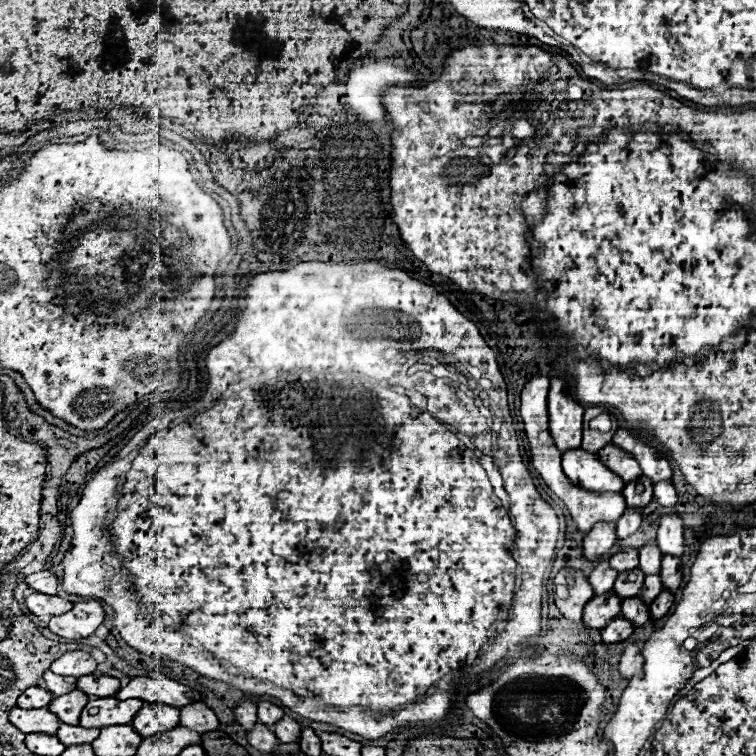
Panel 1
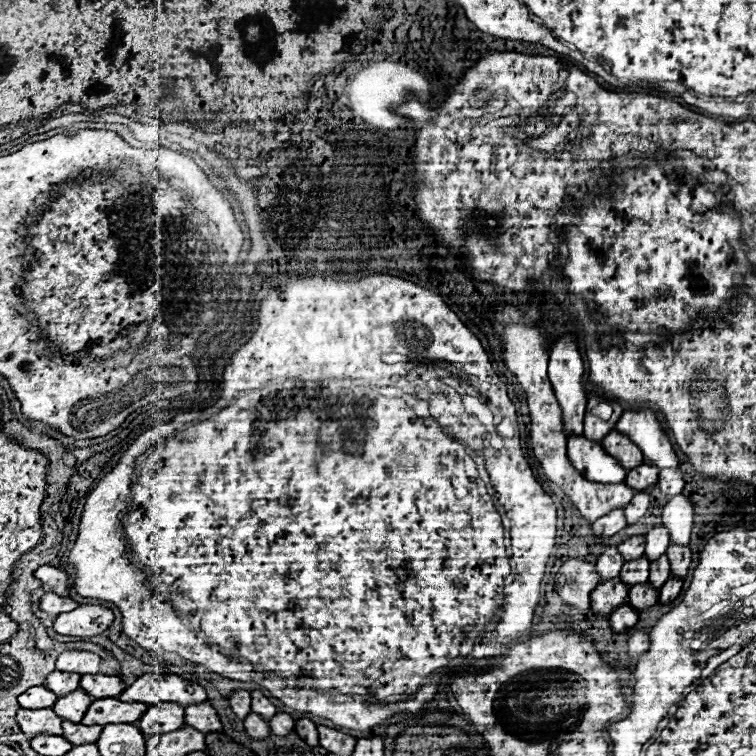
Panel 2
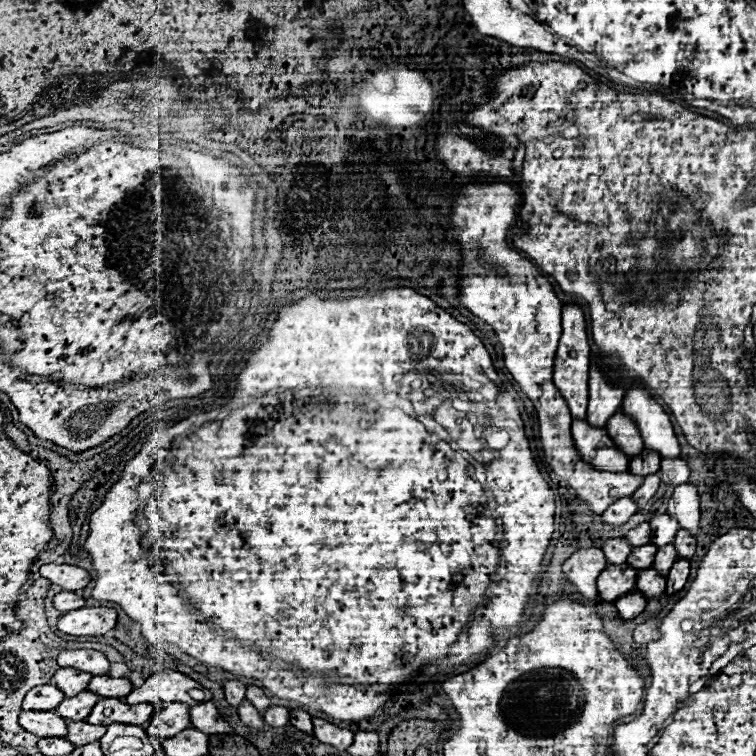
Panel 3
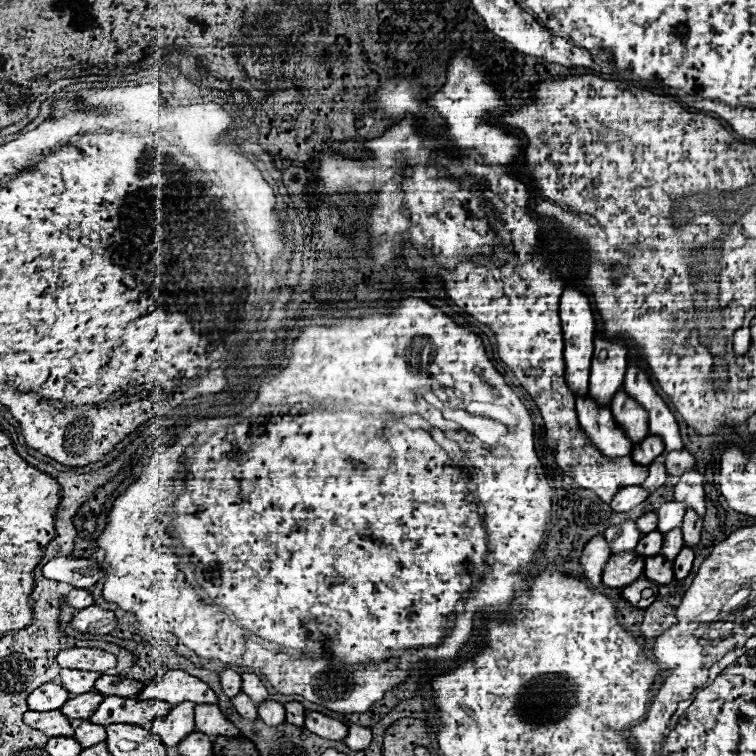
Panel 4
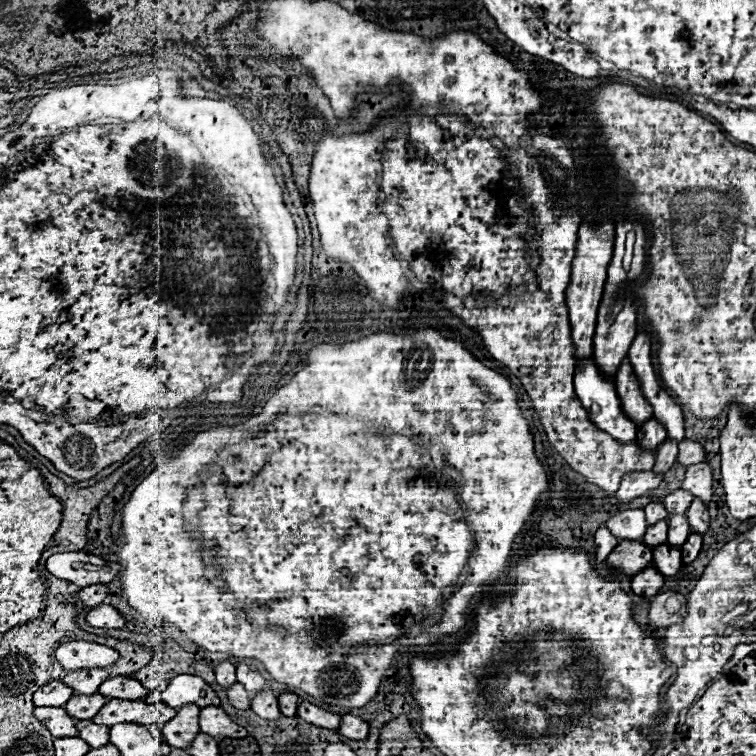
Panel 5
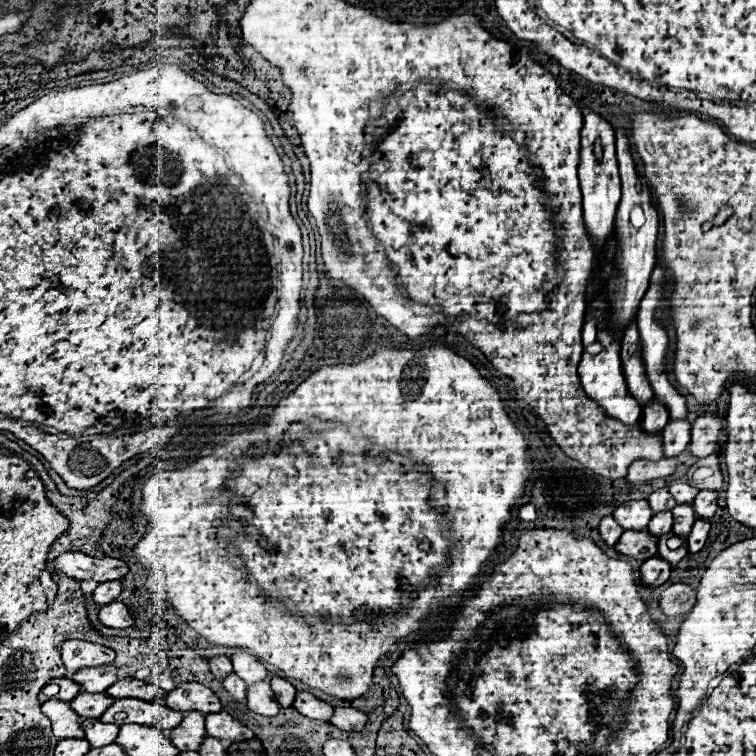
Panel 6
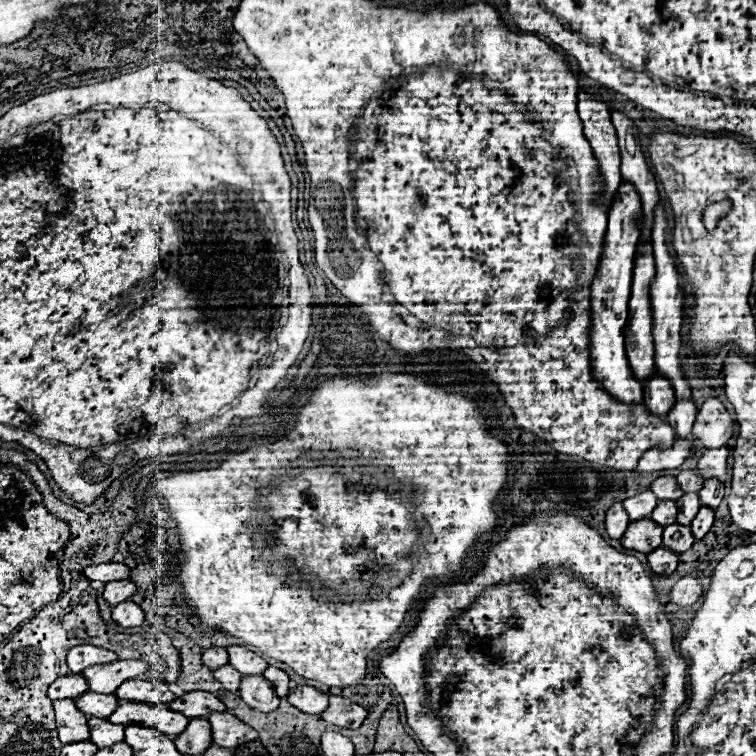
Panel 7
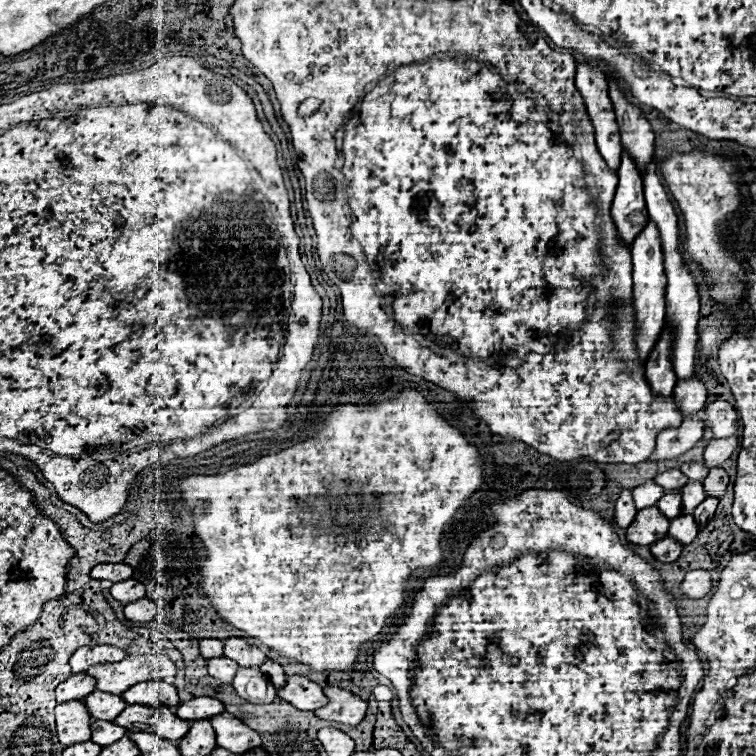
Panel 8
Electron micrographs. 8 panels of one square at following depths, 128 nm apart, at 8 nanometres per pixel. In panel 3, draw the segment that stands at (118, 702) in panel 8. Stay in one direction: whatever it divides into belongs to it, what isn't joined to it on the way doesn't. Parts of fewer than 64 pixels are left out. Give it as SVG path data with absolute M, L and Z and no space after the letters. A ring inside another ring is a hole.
M84 690L84 692L80 692L78 696L64 698L64 700L58 704L56 712L58 712L60 716L64 716L66 720L76 720L76 722L80 722L80 720L86 720L86 718L88 718L88 714L92 712L92 706L94 706L98 700L100 700L100 696L94 696L94 692Z

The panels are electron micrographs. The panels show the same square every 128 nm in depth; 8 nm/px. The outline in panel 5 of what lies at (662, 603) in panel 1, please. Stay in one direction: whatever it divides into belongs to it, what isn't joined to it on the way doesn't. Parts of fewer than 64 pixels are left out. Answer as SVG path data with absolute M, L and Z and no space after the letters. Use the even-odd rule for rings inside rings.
M690 534L686 544L682 546L682 564L688 566L690 562L694 562L700 548L702 548L702 536L700 534Z

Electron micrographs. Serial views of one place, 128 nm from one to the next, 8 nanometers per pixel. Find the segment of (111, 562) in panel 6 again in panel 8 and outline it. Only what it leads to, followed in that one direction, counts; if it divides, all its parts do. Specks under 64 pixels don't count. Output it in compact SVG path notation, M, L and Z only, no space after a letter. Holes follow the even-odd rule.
M98 564L96 568L92 568L90 576L96 580L118 582L118 580L128 580L132 576L132 568L128 564Z

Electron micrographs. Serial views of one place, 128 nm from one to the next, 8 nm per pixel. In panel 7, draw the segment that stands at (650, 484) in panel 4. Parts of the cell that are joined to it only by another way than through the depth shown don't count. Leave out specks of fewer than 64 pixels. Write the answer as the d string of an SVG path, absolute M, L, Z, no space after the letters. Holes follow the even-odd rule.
M692 398L684 402L676 402L674 408L668 412L668 424L674 428L678 440L692 438L692 426L694 426L694 416L696 416L696 406Z

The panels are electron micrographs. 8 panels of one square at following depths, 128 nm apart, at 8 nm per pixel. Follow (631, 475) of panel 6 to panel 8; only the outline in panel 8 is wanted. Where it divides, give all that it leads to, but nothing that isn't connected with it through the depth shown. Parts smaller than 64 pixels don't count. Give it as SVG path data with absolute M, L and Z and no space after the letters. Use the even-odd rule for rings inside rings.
M698 416L684 418L680 428L668 428L658 434L656 448L648 460L650 462L672 460L686 454L702 438L702 432L704 432L704 424L700 422Z

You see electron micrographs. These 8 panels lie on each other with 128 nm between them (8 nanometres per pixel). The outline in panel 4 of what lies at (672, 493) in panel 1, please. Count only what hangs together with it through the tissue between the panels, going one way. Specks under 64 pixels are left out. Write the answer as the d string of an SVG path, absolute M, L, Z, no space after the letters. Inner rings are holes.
M678 450L678 452L668 452L666 454L666 472L668 476L682 476L684 472L694 468L694 456L688 450Z

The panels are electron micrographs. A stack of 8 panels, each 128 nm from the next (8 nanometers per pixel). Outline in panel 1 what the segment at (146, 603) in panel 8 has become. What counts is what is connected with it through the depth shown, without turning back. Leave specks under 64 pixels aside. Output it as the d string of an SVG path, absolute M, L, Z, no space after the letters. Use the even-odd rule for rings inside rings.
M78 602L74 604L74 608L66 614L60 616L52 616L48 622L50 632L62 636L62 638L70 638L70 640L78 640L78 638L86 638L90 634L94 634L94 630L98 626L102 626L104 622L104 608L100 606L100 602Z

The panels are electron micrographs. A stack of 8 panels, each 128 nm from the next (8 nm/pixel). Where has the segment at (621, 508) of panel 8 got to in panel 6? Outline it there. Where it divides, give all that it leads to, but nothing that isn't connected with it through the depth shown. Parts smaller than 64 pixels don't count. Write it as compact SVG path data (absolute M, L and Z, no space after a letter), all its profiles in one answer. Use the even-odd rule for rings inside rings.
M612 516L602 518L602 520L600 520L598 530L600 530L600 536L602 536L602 540L606 542L606 546L608 546L608 548L612 548L612 546L618 542L618 538L622 536L622 532L624 532L624 530L616 524L616 520L614 520Z

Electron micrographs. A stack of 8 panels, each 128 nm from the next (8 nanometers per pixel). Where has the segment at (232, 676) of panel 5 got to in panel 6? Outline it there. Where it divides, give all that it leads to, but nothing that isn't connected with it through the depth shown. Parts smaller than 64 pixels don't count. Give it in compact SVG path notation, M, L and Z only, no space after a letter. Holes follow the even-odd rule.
M218 656L218 658L210 658L210 672L218 678L224 680L224 676L232 674L232 662L226 656Z

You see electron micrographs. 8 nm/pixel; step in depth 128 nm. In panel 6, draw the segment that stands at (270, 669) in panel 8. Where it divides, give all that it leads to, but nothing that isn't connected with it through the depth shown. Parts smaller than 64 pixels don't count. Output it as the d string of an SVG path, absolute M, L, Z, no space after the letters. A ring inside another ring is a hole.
M272 676L272 690L274 690L274 696L276 696L276 700L280 702L282 708L292 706L292 700L296 696L296 688L290 682L286 682L286 680L278 678L278 676Z

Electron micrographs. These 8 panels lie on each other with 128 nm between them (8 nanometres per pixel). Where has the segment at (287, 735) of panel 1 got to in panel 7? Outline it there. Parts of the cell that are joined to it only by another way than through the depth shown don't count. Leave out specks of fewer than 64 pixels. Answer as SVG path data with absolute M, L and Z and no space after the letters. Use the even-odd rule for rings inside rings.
M244 676L242 684L240 684L240 698L254 710L260 712L272 712L276 708L276 702L260 702L256 700L256 690L260 688L260 684L264 682L264 676Z

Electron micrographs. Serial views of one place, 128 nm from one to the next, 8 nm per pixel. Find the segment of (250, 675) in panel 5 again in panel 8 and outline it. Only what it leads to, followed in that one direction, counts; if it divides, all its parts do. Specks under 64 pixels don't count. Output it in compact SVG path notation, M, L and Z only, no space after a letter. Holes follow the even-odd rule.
M244 638L224 640L224 656L238 662L242 668L258 668L268 660L260 648L250 646Z

